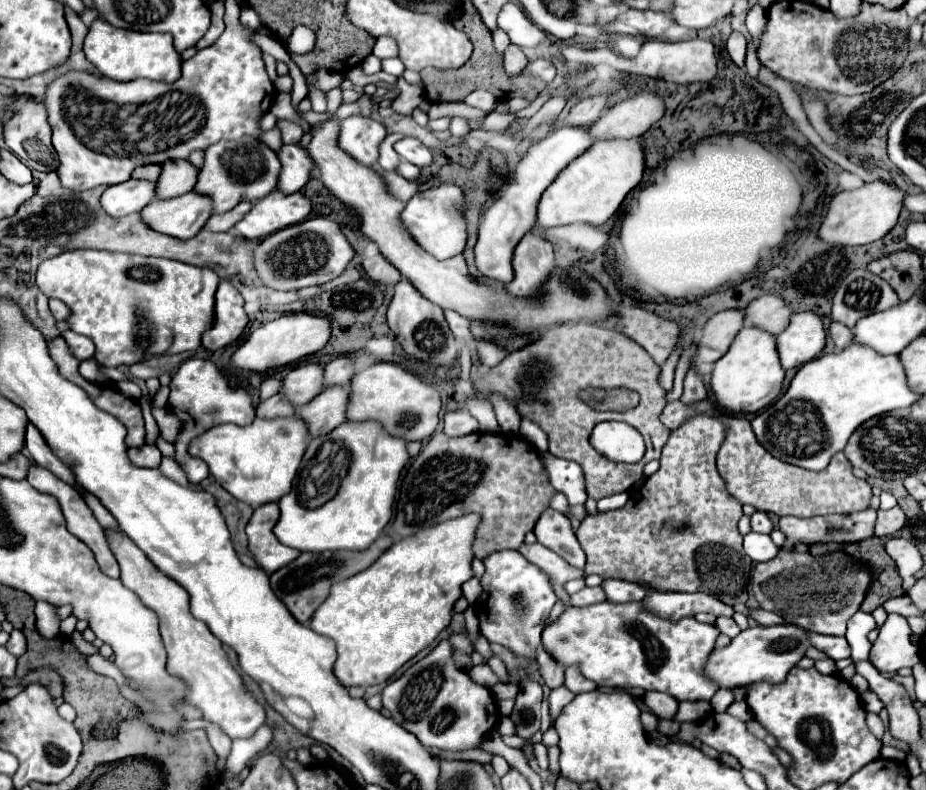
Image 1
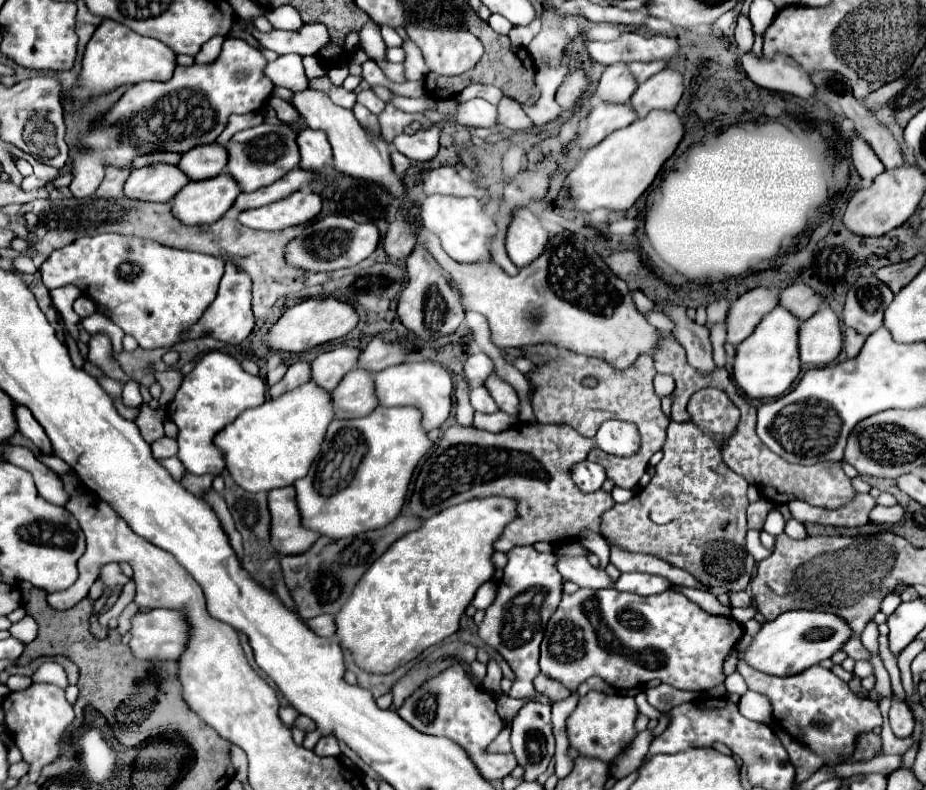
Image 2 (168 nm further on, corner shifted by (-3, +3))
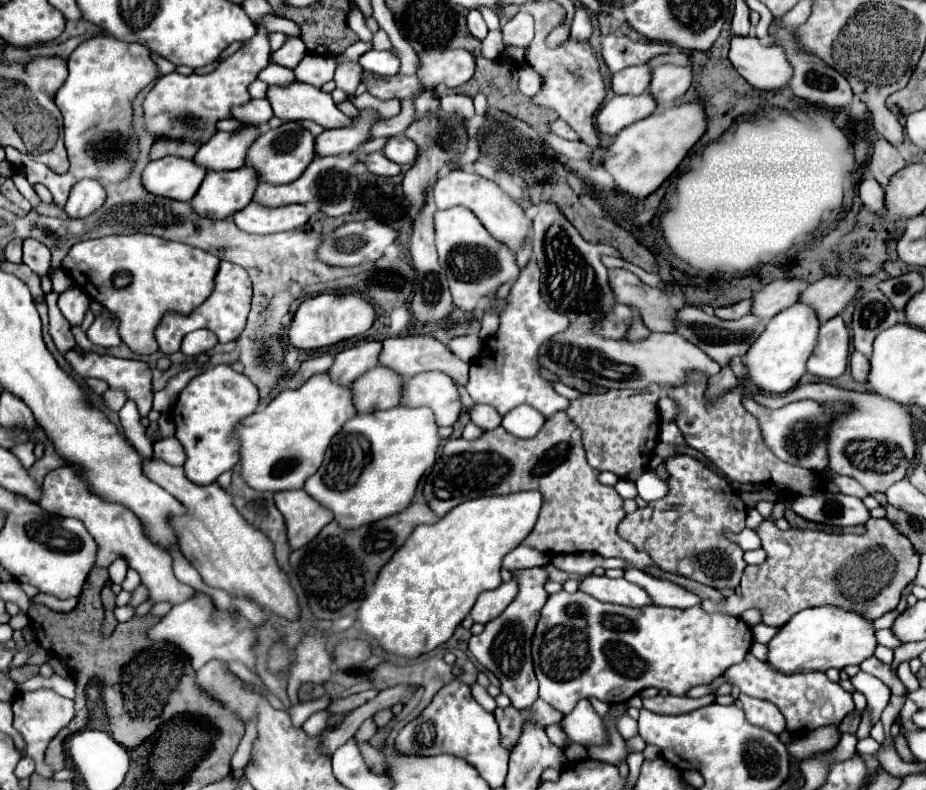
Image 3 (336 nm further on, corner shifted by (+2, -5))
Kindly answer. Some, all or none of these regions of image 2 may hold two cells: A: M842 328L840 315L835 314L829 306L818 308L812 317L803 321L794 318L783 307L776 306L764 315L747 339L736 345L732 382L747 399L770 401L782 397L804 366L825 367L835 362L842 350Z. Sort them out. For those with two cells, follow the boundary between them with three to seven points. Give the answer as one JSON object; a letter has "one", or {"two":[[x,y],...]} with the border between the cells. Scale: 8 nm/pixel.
{"A":{"two":[[802,321],[797,329],[797,350],[799,361],[803,366]]}}

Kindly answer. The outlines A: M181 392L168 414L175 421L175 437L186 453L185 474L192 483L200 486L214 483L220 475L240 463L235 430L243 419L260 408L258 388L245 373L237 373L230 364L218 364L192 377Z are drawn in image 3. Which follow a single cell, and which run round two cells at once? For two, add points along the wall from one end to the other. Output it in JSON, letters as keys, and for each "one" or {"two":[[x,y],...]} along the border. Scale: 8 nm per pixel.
{"A":"one"}

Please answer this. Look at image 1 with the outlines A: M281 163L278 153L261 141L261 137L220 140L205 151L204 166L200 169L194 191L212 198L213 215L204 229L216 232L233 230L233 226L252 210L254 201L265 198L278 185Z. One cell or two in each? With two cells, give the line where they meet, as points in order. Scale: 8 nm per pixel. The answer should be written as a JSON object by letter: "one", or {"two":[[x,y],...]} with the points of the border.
{"A":{"two":[[253,201],[241,200],[230,209],[213,214]]}}

